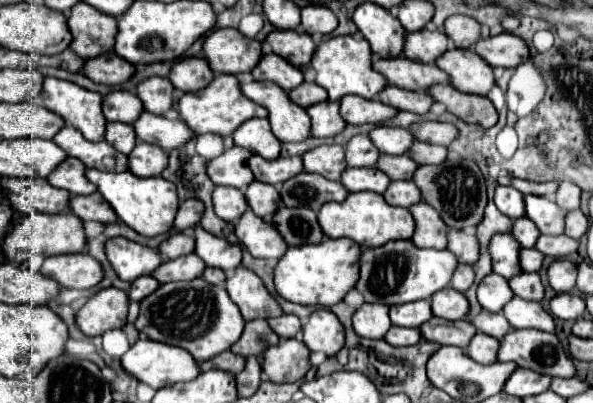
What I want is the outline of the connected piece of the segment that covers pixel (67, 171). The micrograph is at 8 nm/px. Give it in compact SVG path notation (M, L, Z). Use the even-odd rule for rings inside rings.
M66 157L46 179L50 181L52 187L66 189L72 195L90 195L90 193L94 193L94 185L90 185L90 181L86 181L84 171L86 171L86 167L82 165L82 161L78 161L74 157Z

